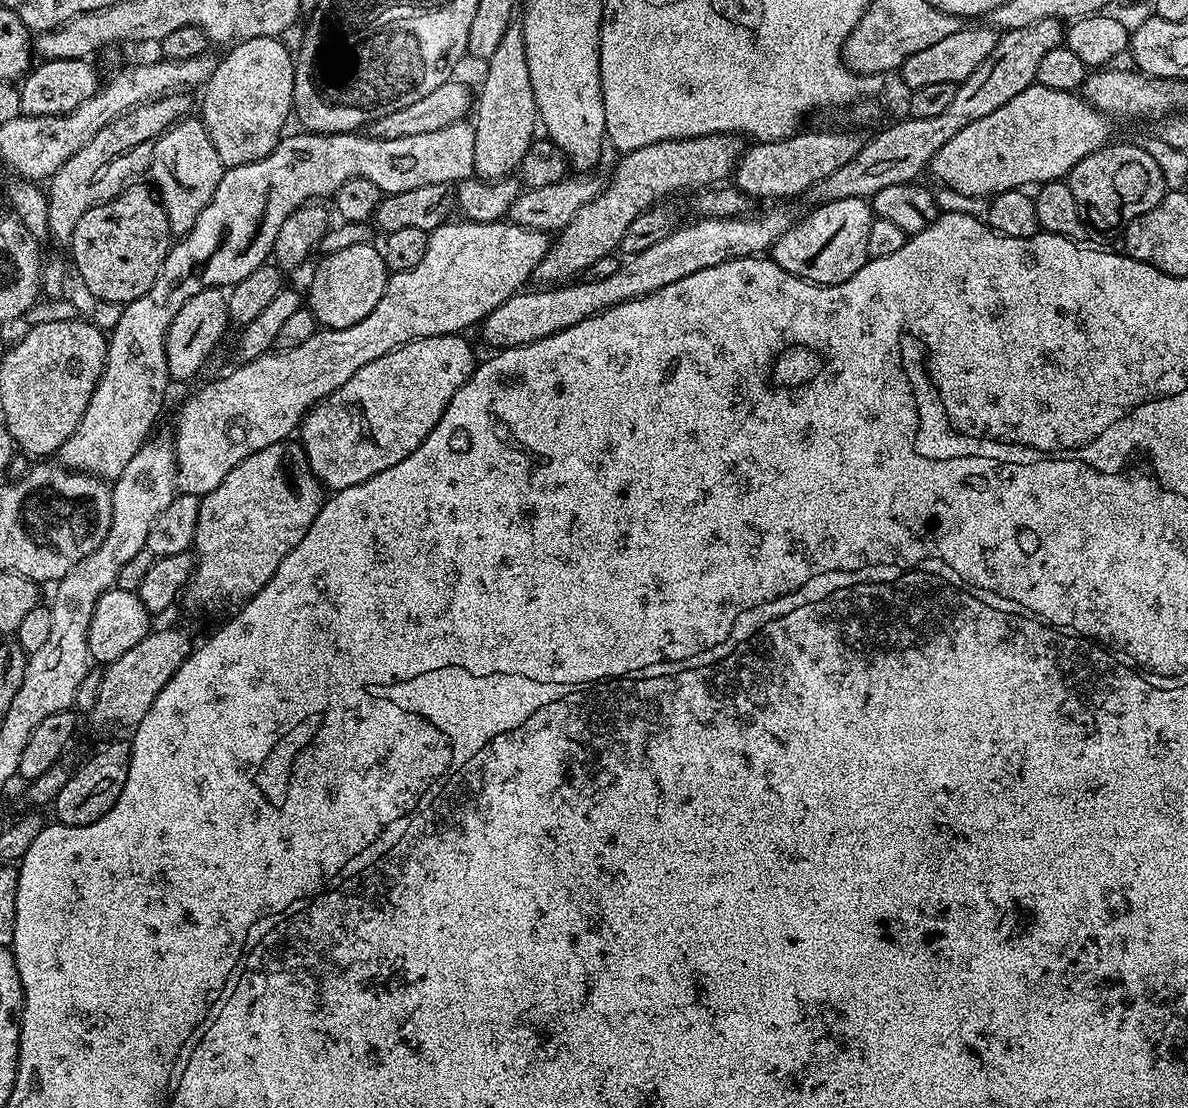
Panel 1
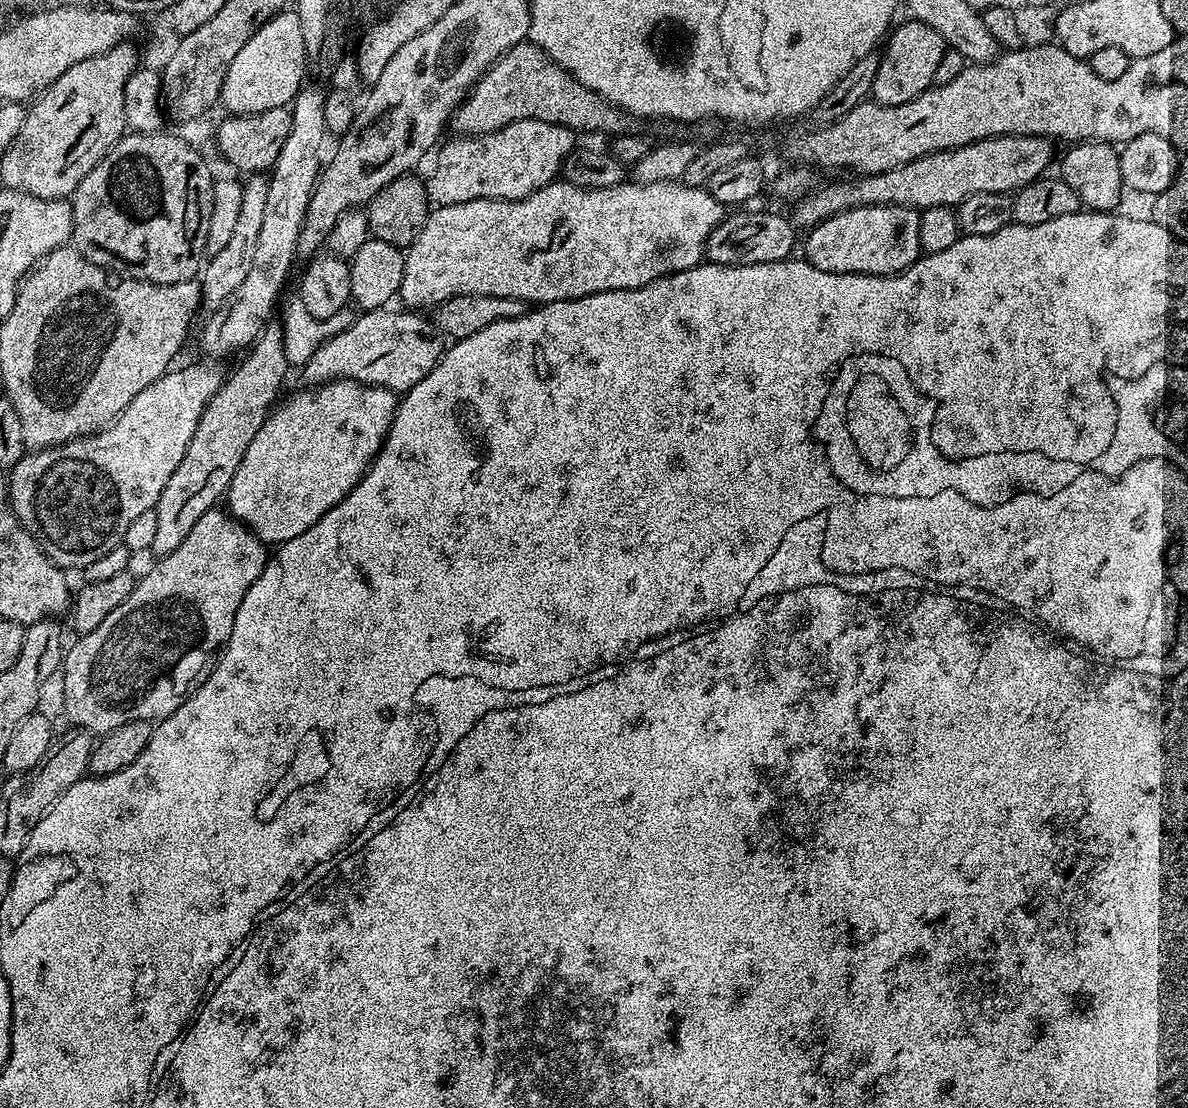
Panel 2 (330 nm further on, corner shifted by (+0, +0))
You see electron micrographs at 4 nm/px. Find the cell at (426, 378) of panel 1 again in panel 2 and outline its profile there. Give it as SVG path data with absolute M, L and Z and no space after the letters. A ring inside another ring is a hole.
M330 380L327 384L321 384L319 387L304 386L301 392L294 393L284 405L281 403L279 406L273 407L264 420L262 430L258 430L258 434L254 434L254 439L250 441L250 446L246 446L246 454L242 454L242 462L238 462L238 470L234 470L234 478L226 493L227 511L231 512L240 523L247 524L254 535L259 540L263 540L265 545L279 546L285 544L290 538L298 538L298 534L310 530L310 526L314 526L314 522L318 522L318 518L322 518L322 514L326 514L338 502L342 502L342 498L346 498L346 494L350 494L350 490L354 490L354 486L358 486L358 482L364 477L364 473L372 465L385 438L388 437L388 431L396 417L397 403L397 393L393 392L391 388L376 388L373 384L363 384L357 380Z

